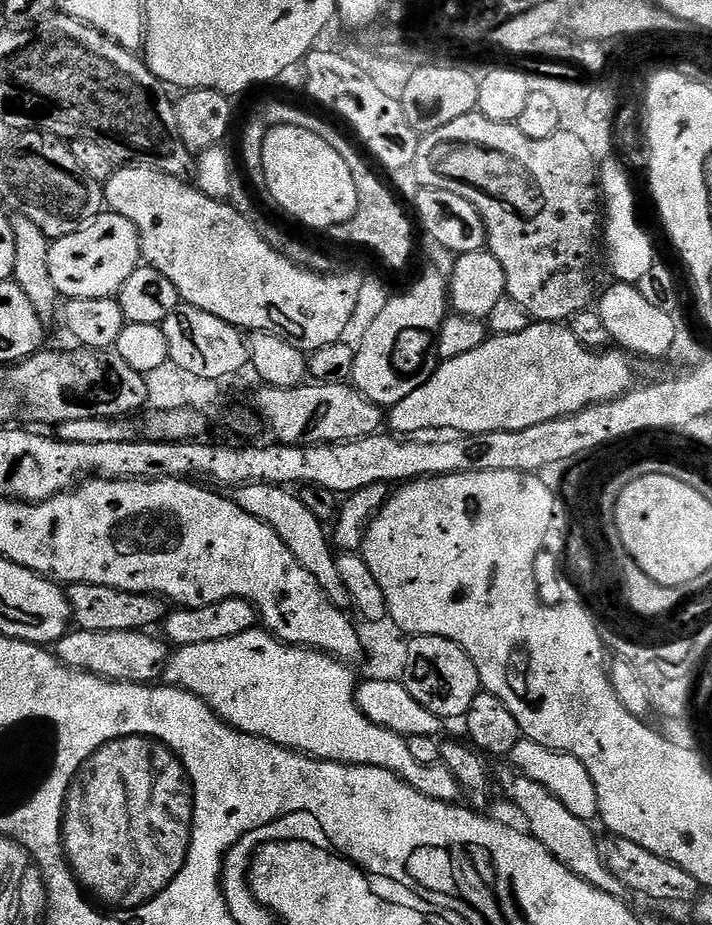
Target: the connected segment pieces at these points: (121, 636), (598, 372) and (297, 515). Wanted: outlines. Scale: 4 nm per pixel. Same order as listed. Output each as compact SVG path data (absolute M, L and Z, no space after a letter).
M70 630L61 640L56 641L54 652L66 668L77 668L79 672L93 672L96 676L101 676L103 680L115 680L122 684L150 684L161 679L162 669L170 657L169 645L159 635L158 637L152 635L156 634L148 630L142 632Z
M532 322L529 323L528 328L522 330L520 333L493 335L491 338L485 340L482 346L478 346L478 350L470 350L470 354L462 354L459 358L450 358L443 361L437 367L436 371L433 372L429 380L422 386L418 386L418 390L414 390L414 394L410 394L410 398L402 398L402 402L392 405L390 411L387 413L386 420L389 425L392 423L391 431L396 434L425 432L428 428L451 428L454 432L501 432L502 430L513 432L514 430L526 430L526 426L538 426L542 422L550 422L563 416L572 416L575 412L581 412L584 408L601 404L607 400L617 400L618 397L632 391L637 380L635 374L632 373L631 362L633 363L620 350L604 350L599 352L587 348L582 342L578 342L578 338L574 338L571 327L565 326L563 323L546 324L543 322Z
M246 484L242 488L235 489L234 499L238 507L246 510L246 514L254 514L254 518L266 522L266 526L270 526L274 534L278 534L278 538L286 542L290 554L294 554L294 558L298 558L300 565L310 570L310 574L314 574L324 593L330 597L337 608L348 610L353 607L352 596L346 590L346 582L342 582L342 574L338 574L336 556L330 543L329 533L328 536L324 533L319 518L314 514L315 511L312 508L304 508L295 491L279 484Z

